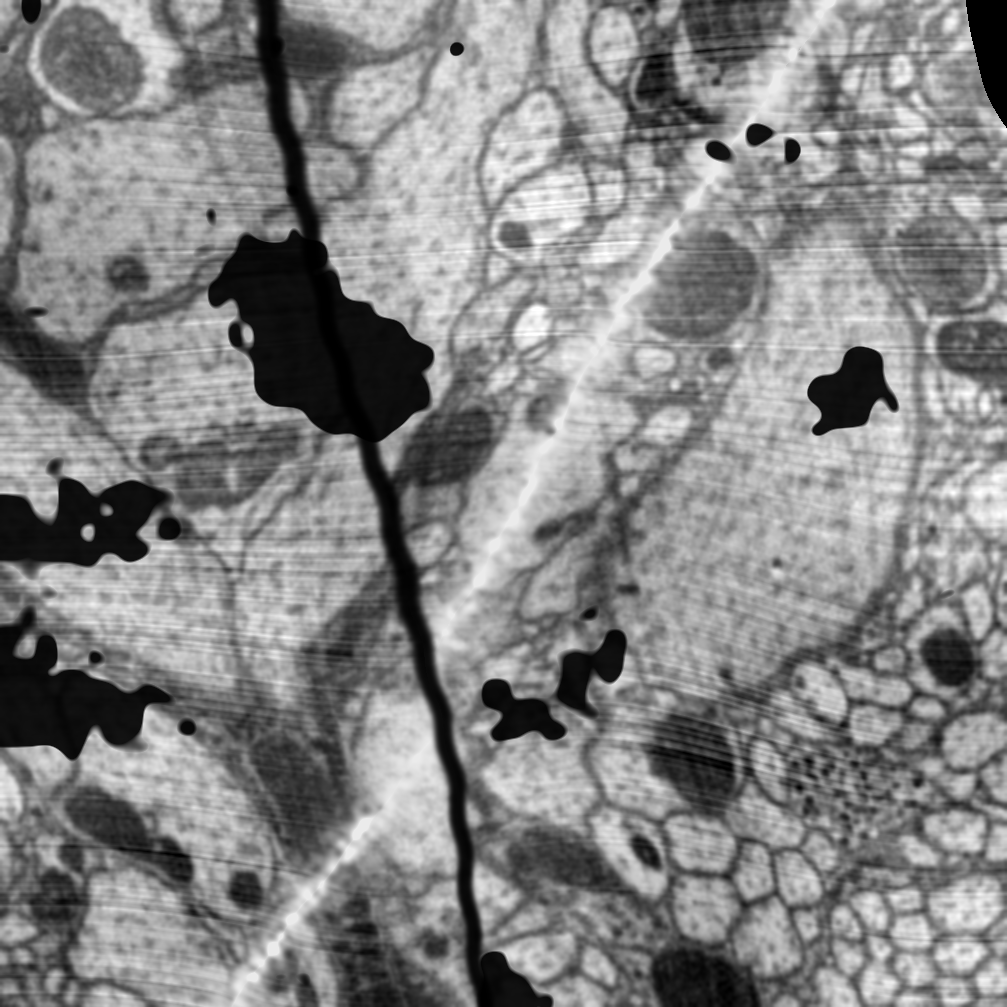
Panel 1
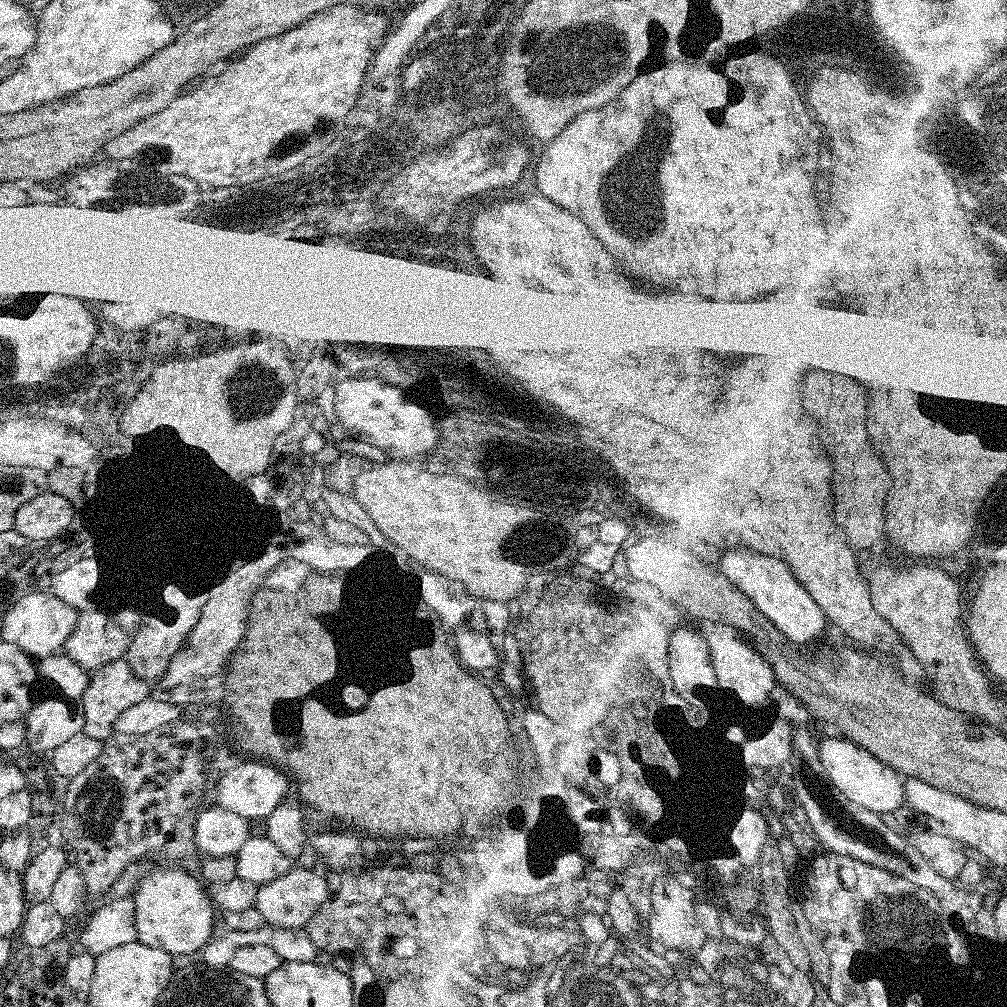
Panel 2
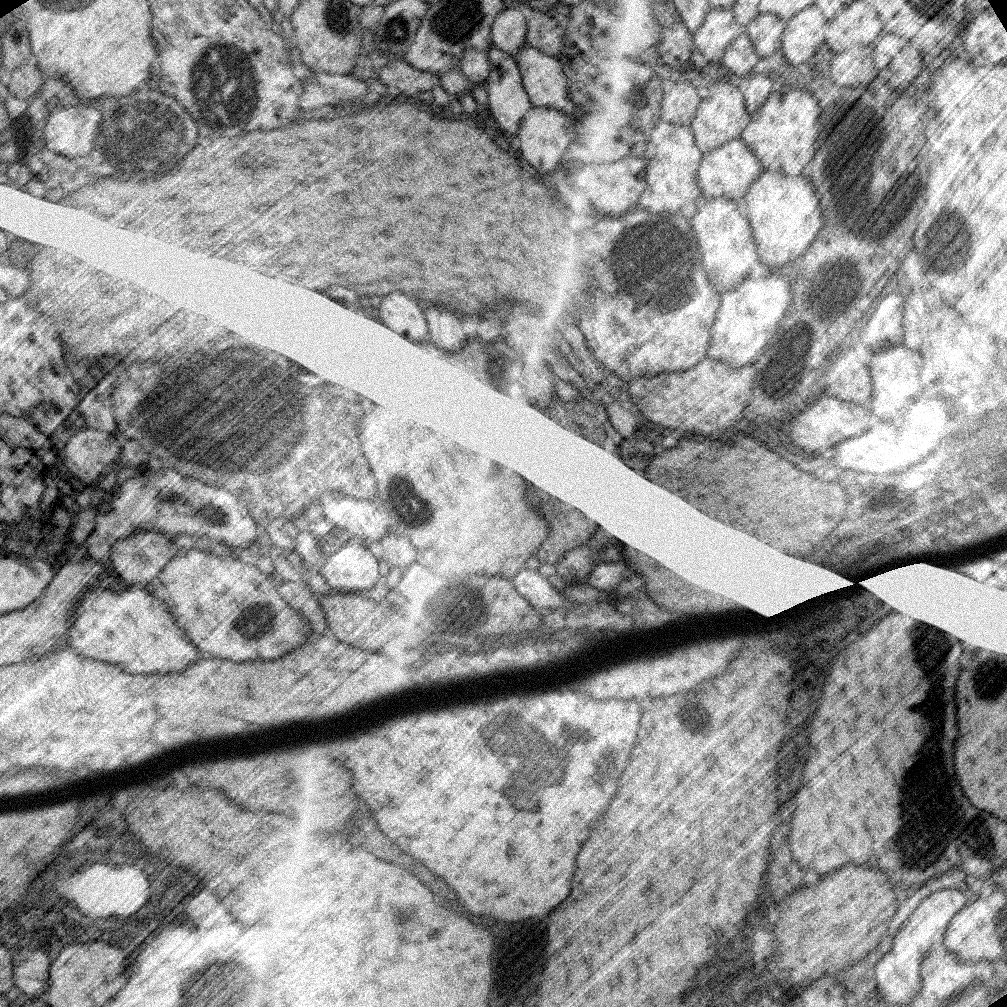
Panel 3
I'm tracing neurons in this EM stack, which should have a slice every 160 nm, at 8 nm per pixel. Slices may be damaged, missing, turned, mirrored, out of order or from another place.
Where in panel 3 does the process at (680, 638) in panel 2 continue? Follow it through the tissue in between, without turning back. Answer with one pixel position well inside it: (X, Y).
(136, 560)

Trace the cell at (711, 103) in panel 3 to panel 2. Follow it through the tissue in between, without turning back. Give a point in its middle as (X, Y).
(50, 724)

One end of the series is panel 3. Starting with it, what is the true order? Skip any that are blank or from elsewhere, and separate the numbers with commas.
3, 1, 2

